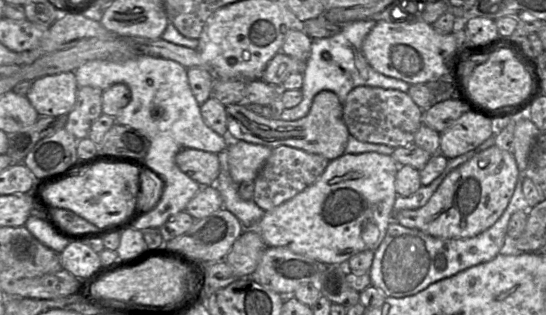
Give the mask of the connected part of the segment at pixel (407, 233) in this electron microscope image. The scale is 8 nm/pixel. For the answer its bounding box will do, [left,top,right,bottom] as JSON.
[369,173,530,297]

